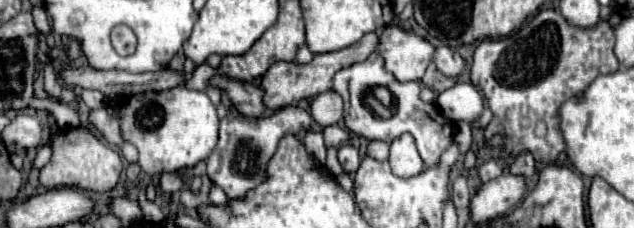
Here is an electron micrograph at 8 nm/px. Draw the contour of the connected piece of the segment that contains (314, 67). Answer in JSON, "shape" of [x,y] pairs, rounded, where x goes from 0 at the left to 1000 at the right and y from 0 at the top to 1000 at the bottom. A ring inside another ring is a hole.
{"shape":[[[580,145],[577,162],[571,162],[571,180],[565,180],[565,197],[555,197],[552,215],[536,215],[527,232],[508,232],[508,241],[495,241],[495,259],[486,285],[470,285],[464,268],[451,276],[451,268],[438,268],[432,276],[420,329],[413,338],[413,390],[416,390],[416,443],[423,478],[438,478],[438,469],[451,469],[451,461],[467,461],[473,434],[486,434],[486,425],[498,425],[511,399],[524,390],[524,346],[530,329],[530,311],[552,294],[558,276],[571,276],[580,259],[580,241],[587,224],[593,224],[596,206],[596,154],[593,145]]]}

